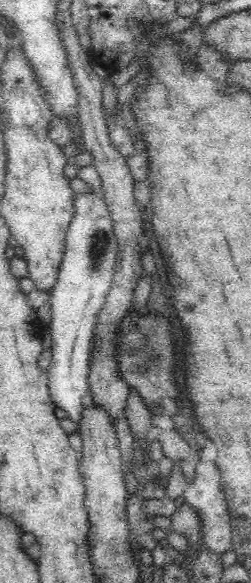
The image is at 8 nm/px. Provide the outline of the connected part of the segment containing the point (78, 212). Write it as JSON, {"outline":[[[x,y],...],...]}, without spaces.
{"outline":[[[78,192],[74,196],[74,216],[65,236],[64,254],[49,304],[52,321],[52,361],[48,371],[48,394],[56,408],[61,408],[66,417],[79,425],[89,394],[90,338],[97,326],[98,316],[113,285],[117,265],[118,245],[113,220],[100,192]]]}

